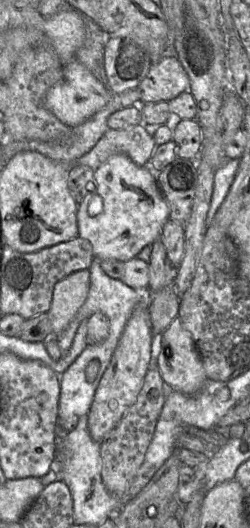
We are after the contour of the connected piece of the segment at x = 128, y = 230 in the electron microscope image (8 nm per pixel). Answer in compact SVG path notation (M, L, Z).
M116 154L94 170L94 191L77 207L78 237L88 240L98 260L128 261L160 238L170 209L156 177L128 156Z

